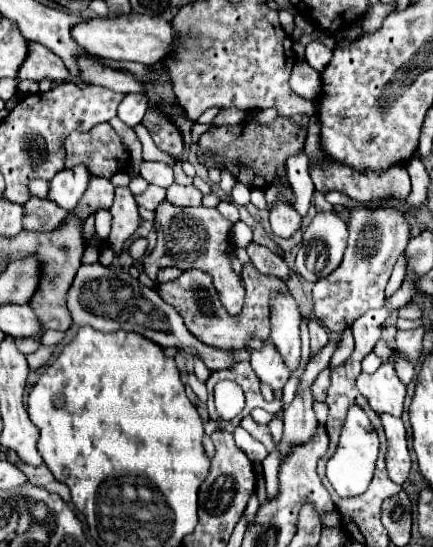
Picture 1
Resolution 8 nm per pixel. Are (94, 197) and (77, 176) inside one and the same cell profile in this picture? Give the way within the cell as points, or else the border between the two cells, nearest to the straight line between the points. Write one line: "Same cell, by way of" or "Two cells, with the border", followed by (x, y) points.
Two cells, with the border (71, 213), (77, 208), (93, 176)

